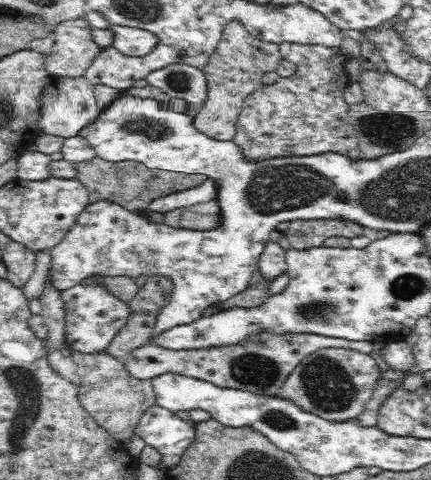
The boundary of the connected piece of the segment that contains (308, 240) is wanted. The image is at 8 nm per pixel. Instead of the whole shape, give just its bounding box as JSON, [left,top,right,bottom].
[283,220,362,250]

